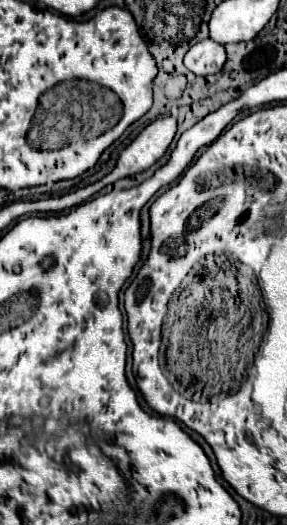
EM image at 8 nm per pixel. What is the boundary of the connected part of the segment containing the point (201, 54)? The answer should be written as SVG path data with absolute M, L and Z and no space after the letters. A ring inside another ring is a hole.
M212 38L202 40L194 48L188 50L184 56L184 64L188 70L192 70L196 76L208 76L222 70L226 62L226 50L222 44L214 42Z

